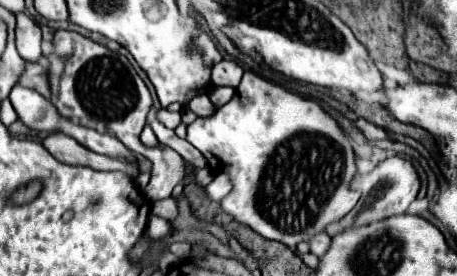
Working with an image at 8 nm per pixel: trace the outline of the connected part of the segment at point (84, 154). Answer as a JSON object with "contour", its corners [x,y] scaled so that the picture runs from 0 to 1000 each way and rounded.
{"contour":[[[107,486],[103,500],[94,500],[94,529],[116,572],[133,580],[138,594],[173,594],[173,601],[195,601],[212,616],[265,616],[287,645],[300,638],[300,616],[291,609],[291,594],[208,558],[142,486]]]}

